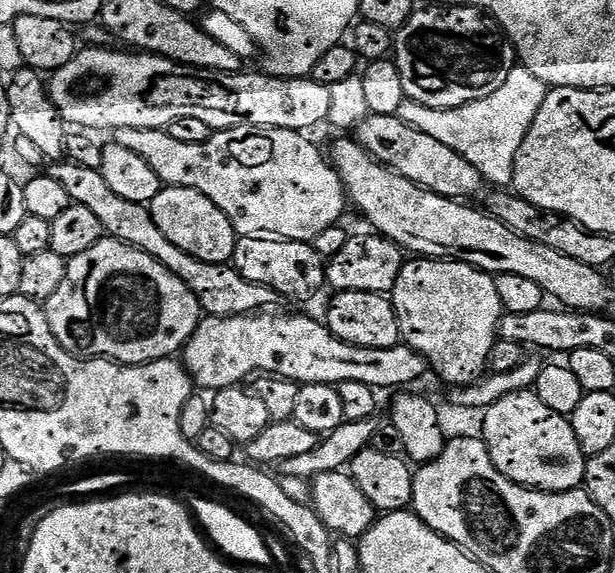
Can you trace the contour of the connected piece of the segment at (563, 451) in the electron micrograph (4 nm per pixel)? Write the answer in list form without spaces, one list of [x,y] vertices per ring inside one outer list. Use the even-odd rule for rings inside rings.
[[[524,391],[505,395],[505,399],[490,405],[482,417],[481,436],[501,475],[505,475],[518,485],[526,485],[528,489],[542,489],[544,493],[568,493],[570,489],[580,488],[584,484],[588,458],[584,457],[581,451],[581,443],[577,443],[577,435],[570,420],[557,415],[557,411],[549,411],[549,407],[545,407],[541,399],[537,399],[535,392]]]

